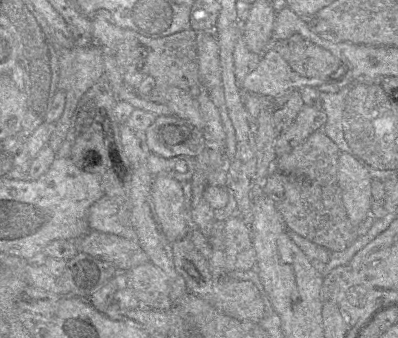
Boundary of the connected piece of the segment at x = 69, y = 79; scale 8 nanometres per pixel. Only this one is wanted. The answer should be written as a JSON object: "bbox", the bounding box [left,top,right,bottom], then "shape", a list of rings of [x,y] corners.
{"bbox":[47,44,104,153],"shape":[[[98,44],[75,45],[70,49],[60,48],[58,89],[65,92],[65,105],[60,118],[55,122],[55,129],[47,143],[55,153],[66,138],[72,115],[80,98],[104,75],[103,54],[104,49]]]}

